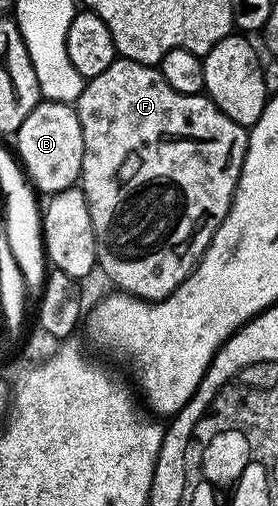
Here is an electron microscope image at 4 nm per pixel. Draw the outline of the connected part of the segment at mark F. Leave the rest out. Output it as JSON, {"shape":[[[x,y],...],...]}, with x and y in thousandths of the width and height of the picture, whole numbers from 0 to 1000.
{"shape":[[[414,115],[403,130],[388,130],[388,138],[374,138],[374,146],[345,146],[306,160],[288,194],[273,200],[273,219],[281,253],[295,259],[302,273],[302,312],[288,320],[288,370],[309,387],[317,423],[331,431],[338,492],[353,498],[349,528],[360,538],[367,530],[371,542],[403,559],[424,561],[410,565],[514,593],[550,597],[619,581],[712,524],[712,512],[734,504],[759,470],[770,468],[777,455],[799,445],[820,423],[856,354],[871,342],[871,322],[885,310],[888,255],[835,241],[835,233],[820,233],[820,225],[806,225],[781,213],[755,200],[752,190],[647,186],[633,178],[619,178],[619,170],[604,170],[604,162],[590,162],[590,146],[565,132],[435,115]]]}

